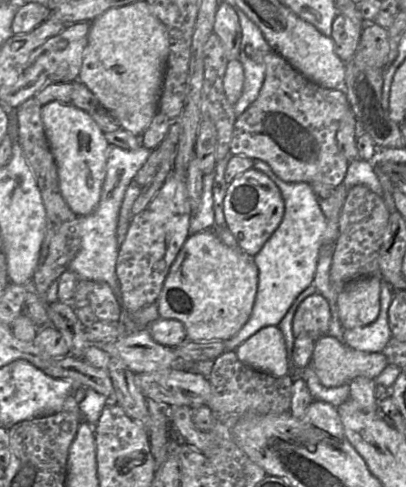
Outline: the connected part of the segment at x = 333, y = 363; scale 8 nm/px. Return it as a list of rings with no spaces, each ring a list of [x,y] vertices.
[[[329,335],[316,340],[311,360],[311,367],[325,387],[349,384],[354,378],[359,376],[375,379],[388,364],[388,360],[382,352],[356,350]]]

